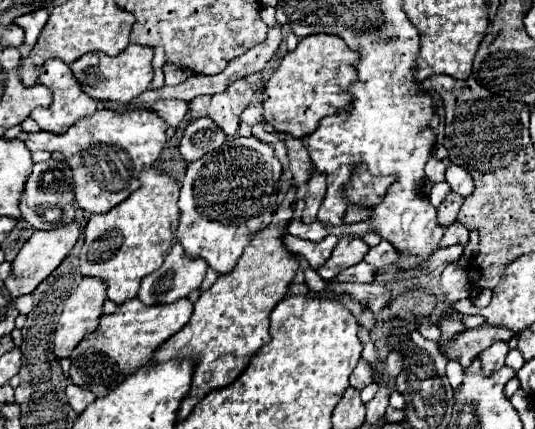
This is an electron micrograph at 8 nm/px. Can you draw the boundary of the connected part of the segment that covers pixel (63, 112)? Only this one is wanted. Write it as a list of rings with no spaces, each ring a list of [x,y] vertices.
[[[46,60],[46,64],[40,68],[40,84],[46,84],[52,90],[52,104],[48,108],[36,108],[30,118],[36,120],[36,124],[40,126],[40,130],[52,132],[52,134],[64,134],[76,120],[84,118],[84,116],[92,116],[98,110],[98,102],[90,96],[86,96],[80,88],[80,84],[76,82],[76,78],[72,76],[72,70],[66,62],[62,60]]]

